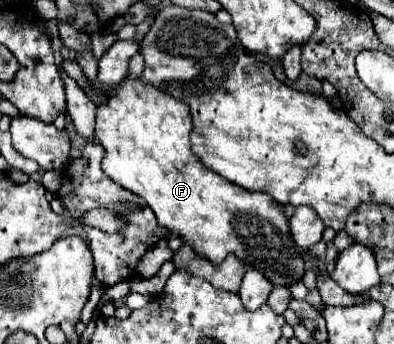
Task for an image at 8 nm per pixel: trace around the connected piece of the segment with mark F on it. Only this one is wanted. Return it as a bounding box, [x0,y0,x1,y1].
[94,76,304,286]

